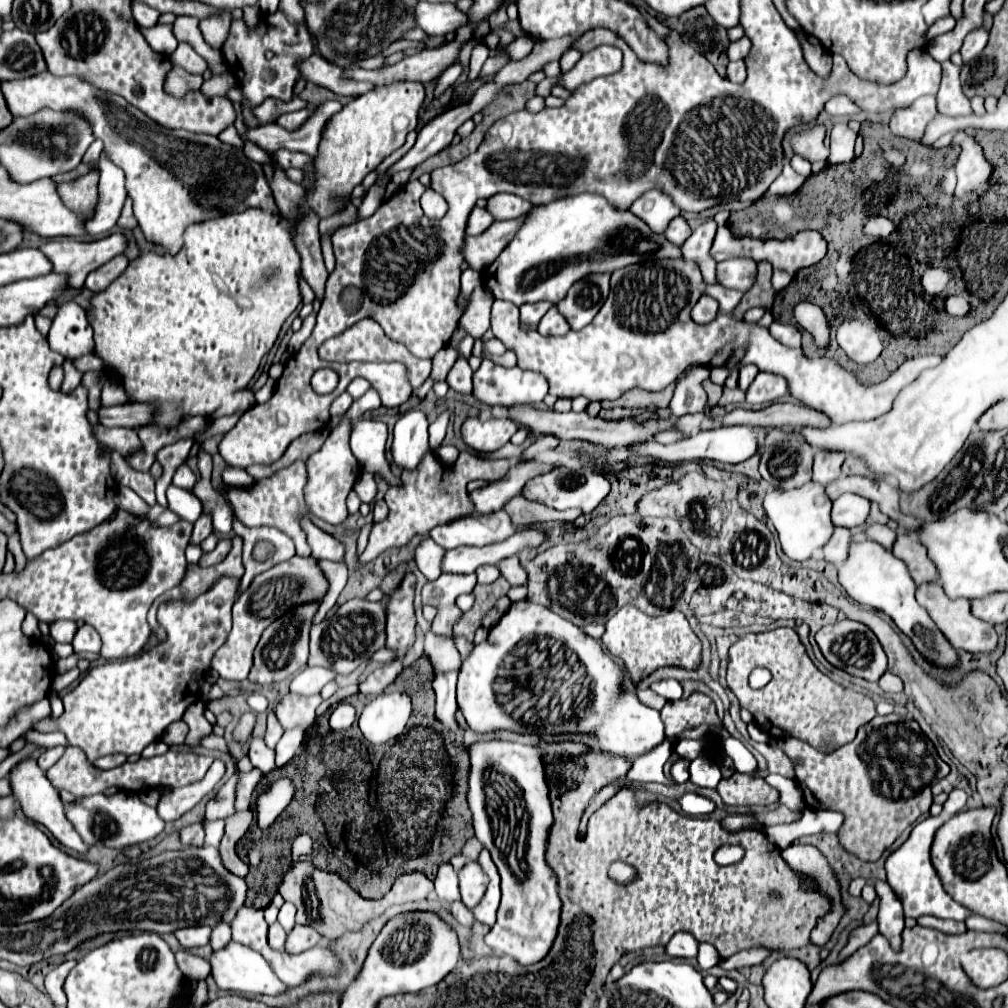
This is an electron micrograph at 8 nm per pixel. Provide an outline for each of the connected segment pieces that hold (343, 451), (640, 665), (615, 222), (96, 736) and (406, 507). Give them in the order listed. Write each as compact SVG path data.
M371 387L363 397L355 399L353 405L349 407L349 411L343 415L343 419L339 421L337 427L331 429L329 437L325 439L323 447L313 453L309 459L307 459L307 485L303 489L305 493L305 501L307 501L307 507L321 519L325 519L327 523L343 523L345 517L347 517L347 507L345 507L345 499L347 495L353 489L353 485L357 481L357 477L360 474L360 466L357 463L357 459L353 457L351 449L349 449L349 435L351 435L351 423L355 419L361 419L363 413L367 411L373 411L373 409L379 409L381 407L381 399L379 399L379 393Z
M627 605L607 621L607 631L601 641L613 657L623 659L633 681L639 681L639 675L643 679L657 667L665 665L697 667L701 659L701 641L681 611L669 611L661 617L647 617L637 607Z
M581 193L575 197L563 197L547 205L531 207L525 215L523 225L515 233L515 237L507 243L501 255L483 271L483 285L493 293L495 299L505 299L515 303L517 307L523 303L537 303L537 301L551 301L559 303L567 289L577 279L583 279L589 273L613 273L615 269L627 267L631 263L639 263L645 257L651 259L679 259L681 249L665 239L665 235L653 233L639 217L631 215L629 211L613 209L601 195L595 193Z
M223 575L205 593L201 593L191 601L179 599L179 601L161 603L157 609L157 621L167 633L165 641L147 647L141 655L91 667L81 679L81 683L63 697L63 707L65 707L63 713L59 717L47 715L45 719L37 721L31 729L41 733L61 731L67 737L69 745L75 745L85 751L91 763L111 753L125 753L125 755L141 753L149 743L159 741L165 729L173 721L181 719L191 703L199 701L201 691L197 675L205 675L211 669L213 655L227 641L227 635L231 631L231 607L237 595L239 595L239 579Z
M433 451L423 455L421 463L413 471L401 473L401 485L389 487L385 493L385 503L389 507L387 519L373 525L373 531L369 535L369 545L361 555L361 563L369 563L383 551L391 547L399 547L407 543L413 535L427 535L427 531L435 525L449 523L453 519L465 517L473 513L473 501L467 493L467 483L473 479L496 481L507 473L509 459L483 459L469 451L463 451L453 467L441 463Z

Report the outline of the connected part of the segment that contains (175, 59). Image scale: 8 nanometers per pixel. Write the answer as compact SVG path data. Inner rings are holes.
M179 43L179 47L171 55L171 63L193 75L203 75L203 71L207 69L207 61L199 57L187 43Z

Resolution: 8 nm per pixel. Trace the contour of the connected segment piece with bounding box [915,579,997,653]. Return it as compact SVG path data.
M939 579L929 581L929 583L921 583L917 587L915 597L917 597L919 605L927 609L927 613L933 619L933 623L937 625L937 629L947 637L947 641L953 647L963 649L963 651L971 651L971 653L991 653L995 649L995 645L997 645L997 633L995 633L995 629L989 623L977 619L971 613L971 601L969 599L955 599L955 601L947 599L947 595L941 589Z

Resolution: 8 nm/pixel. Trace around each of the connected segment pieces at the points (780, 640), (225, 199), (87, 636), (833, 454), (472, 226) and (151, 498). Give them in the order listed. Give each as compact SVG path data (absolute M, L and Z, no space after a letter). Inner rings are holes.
M779 627L769 633L747 633L729 647L727 685L737 695L739 703L751 711L759 729L771 739L785 735L797 737L813 749L839 749L849 743L857 729L875 717L875 703L863 693L855 693L833 683L823 675L809 659L797 633L789 627ZM767 667L773 679L759 691L753 691L747 683L751 669ZM827 737L827 741L823 741Z
M47 71L27 77L27 79L13 79L13 81L1 81L1 91L7 103L7 109L13 115L27 117L41 107L49 107L55 111L79 111L83 117L87 117L93 125L95 137L105 143L107 157L125 171L127 177L127 195L133 199L133 211L135 217L145 233L145 237L153 243L161 243L167 253L175 255L181 249L183 243L183 231L195 221L205 221L211 217L227 215L233 211L245 211L247 207L263 207L269 211L277 211L277 205L273 201L269 183L263 175L263 169L259 163L247 159L243 151L239 151L233 145L225 143L225 161L223 161L223 143L215 135L205 133L189 133L189 131L167 131L165 127L159 127L153 119L143 115L137 107L127 103L119 95L111 95L105 91L99 91L93 85L87 85L87 81L79 81L79 77L55 77Z
M81 625L75 633L73 639L73 649L75 653L99 653L101 649L101 639L97 635L97 631L91 625Z
M817 451L813 463L813 481L827 485L841 475L841 463L845 459L843 451Z
M475 207L475 209L469 213L465 233L467 233L467 235L479 235L479 233L485 231L491 223L493 223L493 219L491 219L491 215L487 213L487 209Z
M111 449L111 475L119 481L119 485L127 485L131 487L149 507L155 505L155 479L151 473L139 473L135 469L131 469L127 465L127 461L121 457L121 453L117 453L115 449Z

